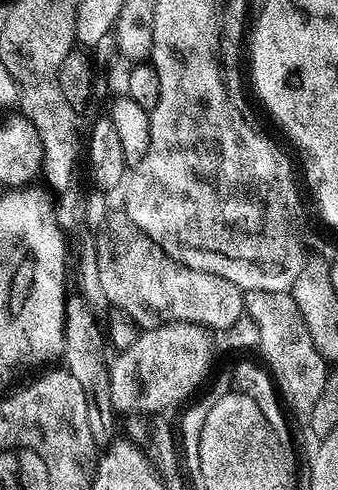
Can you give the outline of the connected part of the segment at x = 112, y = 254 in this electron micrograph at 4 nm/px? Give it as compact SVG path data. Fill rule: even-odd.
M123 210L112 212L104 220L104 229L96 232L98 250L98 275L102 282L102 291L106 293L109 305L118 310L126 310L130 318L141 330L166 326L174 322L198 324L205 330L217 330L234 325L238 318L245 315L243 288L234 286L218 274L206 274L194 270L174 258L170 258L167 247L157 237L146 234Z

